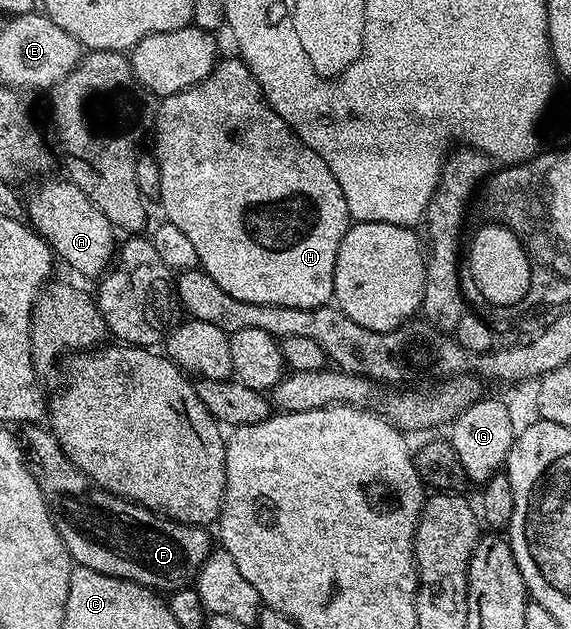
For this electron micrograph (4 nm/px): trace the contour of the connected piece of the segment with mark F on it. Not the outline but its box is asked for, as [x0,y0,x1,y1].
[22,425,214,593]

